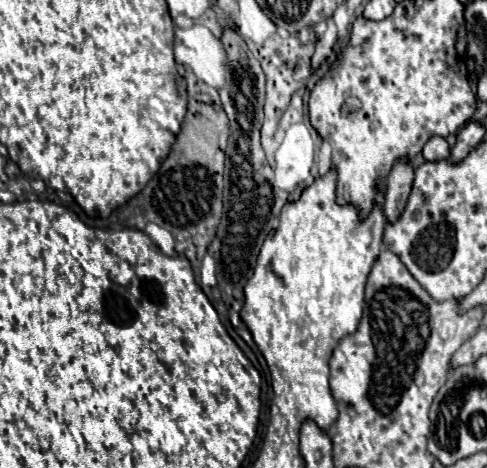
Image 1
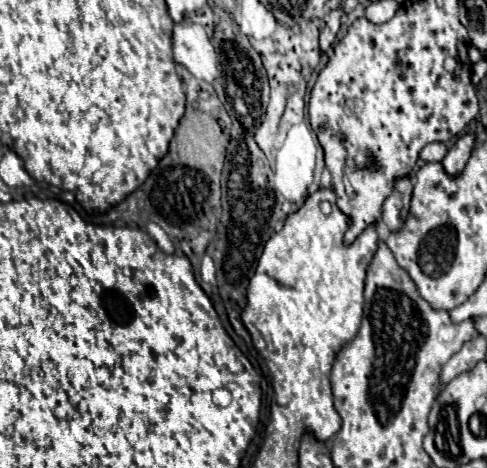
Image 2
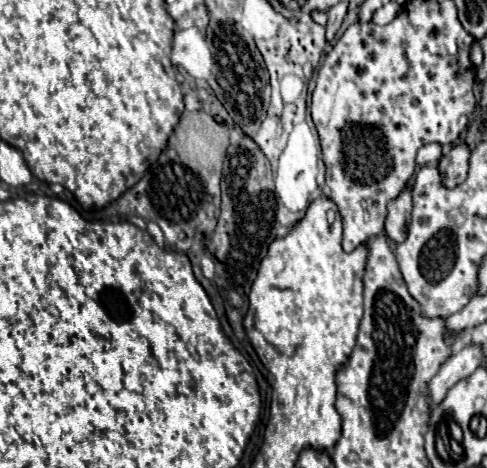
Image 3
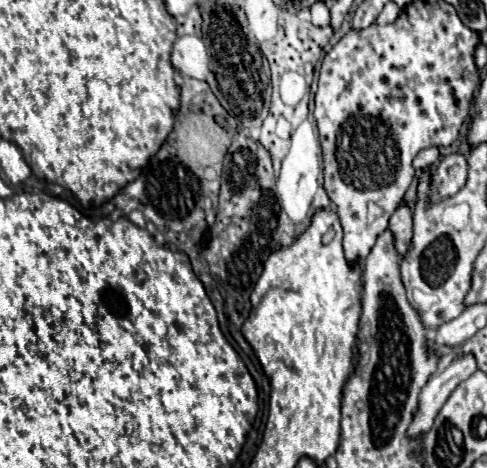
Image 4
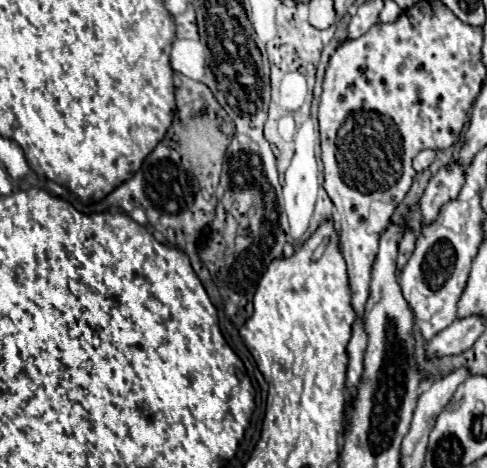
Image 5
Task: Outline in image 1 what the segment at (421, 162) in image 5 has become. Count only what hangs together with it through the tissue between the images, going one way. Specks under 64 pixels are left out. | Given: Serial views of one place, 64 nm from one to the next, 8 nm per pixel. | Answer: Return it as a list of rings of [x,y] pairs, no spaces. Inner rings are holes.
[[[436,136],[436,138],[430,138],[430,140],[426,142],[422,154],[424,154],[424,158],[430,160],[430,162],[444,160],[444,158],[448,158],[448,154],[450,154],[450,146],[448,146],[448,142],[446,142],[444,138]]]

